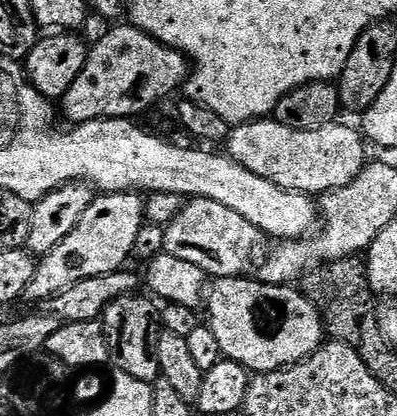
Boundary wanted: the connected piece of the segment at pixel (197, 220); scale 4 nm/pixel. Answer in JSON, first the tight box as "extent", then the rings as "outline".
{"extent":[165,198,263,279],"outline":[[[190,198],[185,208],[165,228],[165,254],[179,257],[179,261],[189,261],[206,276],[226,279],[232,275],[246,274],[249,262],[263,240],[263,232],[251,221],[243,221],[239,213],[219,205],[219,201]]]}

